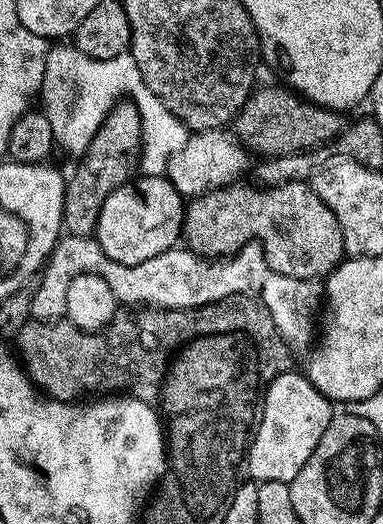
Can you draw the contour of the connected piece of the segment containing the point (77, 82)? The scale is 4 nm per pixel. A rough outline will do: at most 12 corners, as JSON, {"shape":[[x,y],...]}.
{"shape":[[47,49],[41,108],[60,149],[82,157],[130,97],[144,145],[182,146],[182,124],[130,51],[98,60]]}

